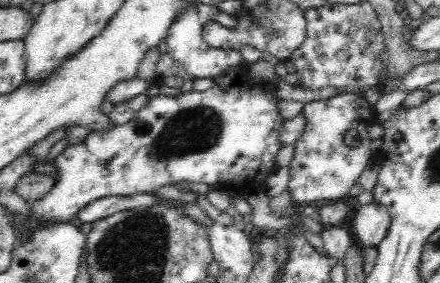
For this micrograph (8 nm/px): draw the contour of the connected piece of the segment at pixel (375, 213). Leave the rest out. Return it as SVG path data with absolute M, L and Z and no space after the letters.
M378 202L357 205L354 229L359 246L376 246L386 237L391 217L389 209Z

